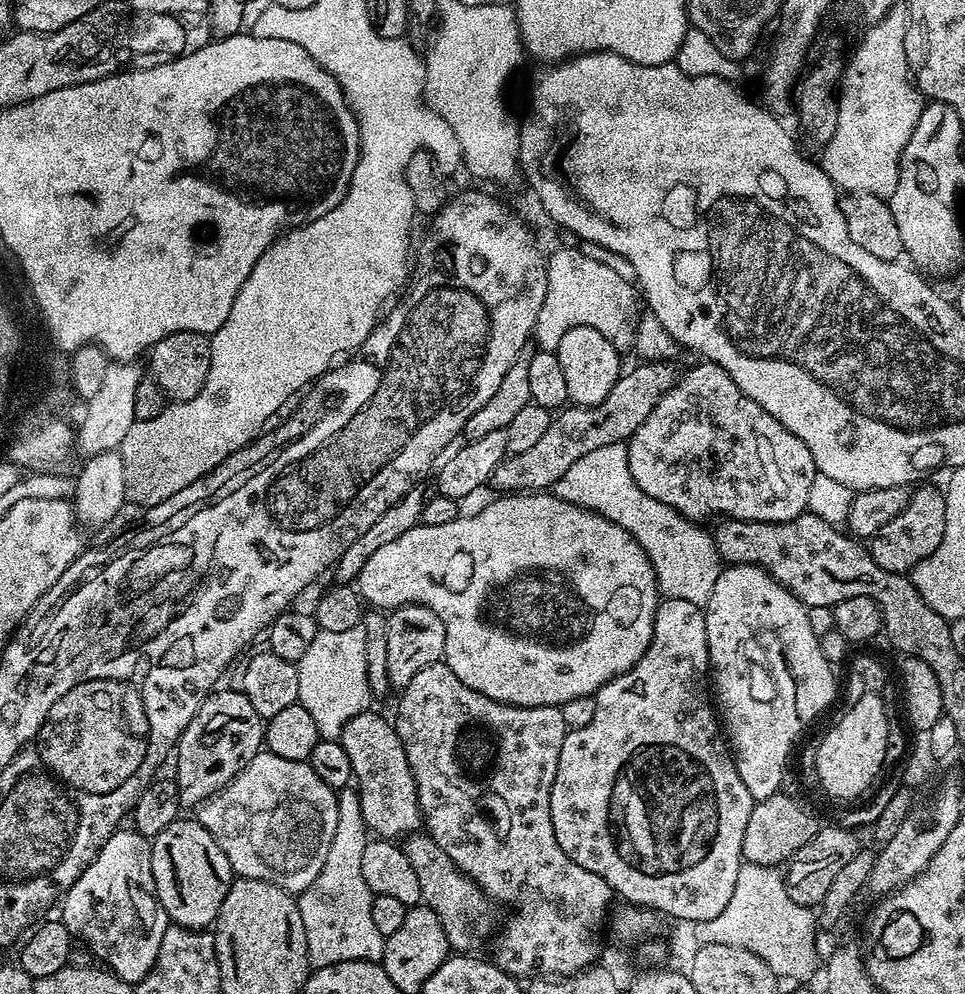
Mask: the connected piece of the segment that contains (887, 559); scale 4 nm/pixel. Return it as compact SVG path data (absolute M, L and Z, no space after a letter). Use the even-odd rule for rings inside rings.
M924 482L908 497L908 504L896 518L890 519L870 540L870 551L874 562L887 572L911 573L922 558L930 558L946 534L946 498L943 491L934 485Z

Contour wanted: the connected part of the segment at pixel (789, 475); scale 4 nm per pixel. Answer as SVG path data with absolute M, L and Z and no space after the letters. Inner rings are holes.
M700 362L697 368L690 369L685 376L683 373L673 387L666 390L658 398L657 405L650 411L649 417L638 426L638 430L634 430L634 434L626 443L628 445L630 474L634 478L634 482L638 482L638 486L642 490L646 490L646 494L650 494L650 498L658 498L658 502L666 502L666 506L677 508L688 520L697 522L704 522L707 516L733 520L753 520L754 522L790 522L802 515L807 509L808 488L813 485L817 474L814 458L810 455L806 442L802 442L802 438L798 438L798 434L790 434L790 430L786 430L786 426L782 426L782 422L778 422L778 418L774 418L774 414L766 414L766 410L762 410L762 406L758 406L758 402L754 402L754 398L742 394L742 390L738 390L734 378L730 378L730 374L726 370L722 370L722 366L707 362ZM709 476L711 484L706 485L706 479ZM760 484L764 485L764 496L748 494L748 490L758 489ZM731 492L733 492L733 500L724 500L724 496L730 495Z

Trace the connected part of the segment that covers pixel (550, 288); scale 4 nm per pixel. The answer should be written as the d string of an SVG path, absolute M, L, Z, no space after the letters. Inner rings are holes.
M579 247L560 248L547 257L546 298L542 310L538 310L534 329L534 344L539 351L555 352L562 334L574 326L590 326L602 334L618 350L633 347L638 336L638 327L632 319L636 316L638 292L633 282L618 278L614 270L594 262Z

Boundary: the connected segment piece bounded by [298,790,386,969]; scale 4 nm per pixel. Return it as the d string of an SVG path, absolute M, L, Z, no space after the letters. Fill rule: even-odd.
M352 790L339 793L338 830L330 842L330 854L318 878L310 882L305 892L299 893L298 903L302 926L306 926L306 950L313 969L334 966L351 960L383 961L385 937L378 934L372 909L373 892L362 878L362 850L366 850L370 833L362 818L359 795Z

